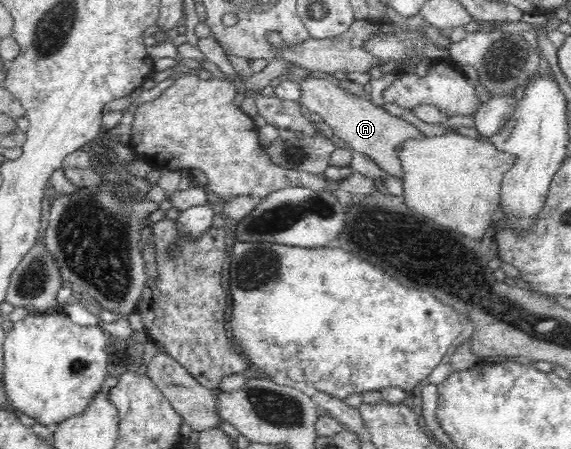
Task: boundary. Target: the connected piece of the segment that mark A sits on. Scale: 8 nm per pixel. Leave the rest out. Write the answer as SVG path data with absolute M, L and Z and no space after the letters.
M315 77L297 82L302 90L298 104L320 115L324 121L323 127L332 137L352 151L358 150L370 156L389 175L402 178L404 170L398 151L406 141L424 138L424 133L420 133L405 120L384 111L384 108L372 104L367 96L350 94L348 89L340 88L338 84Z

